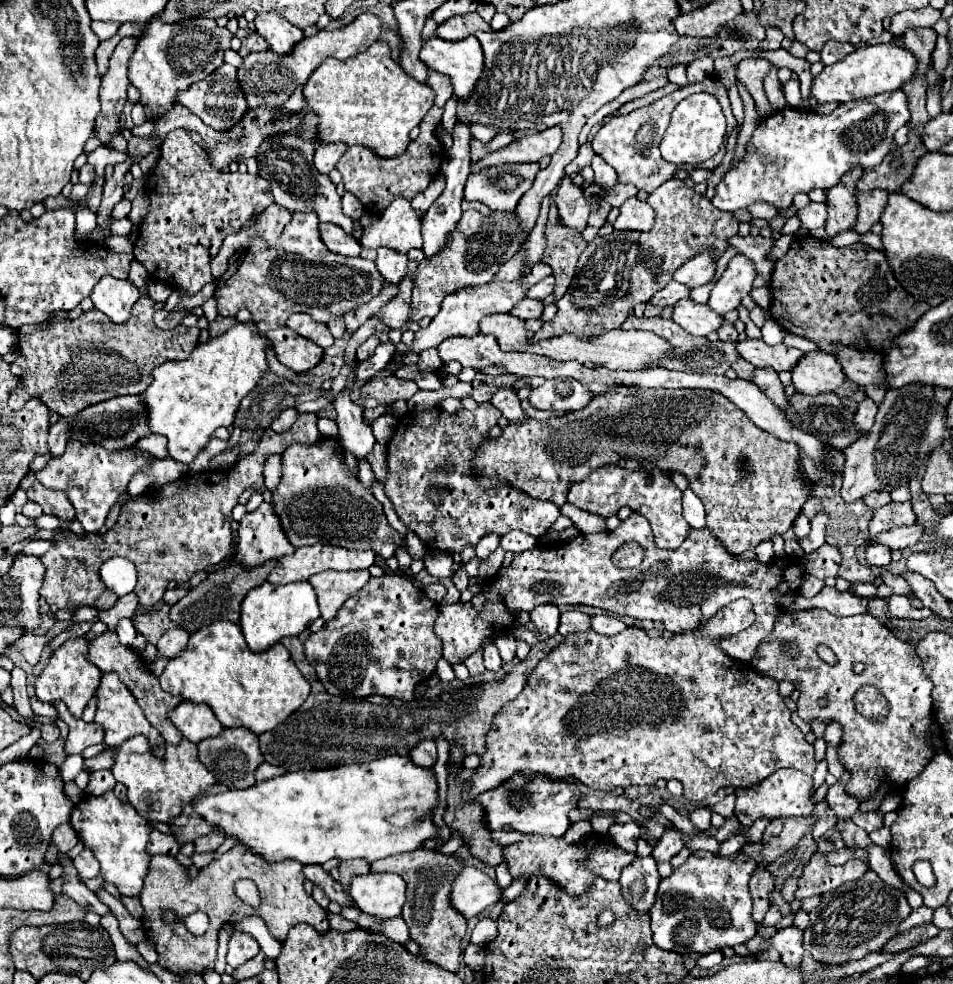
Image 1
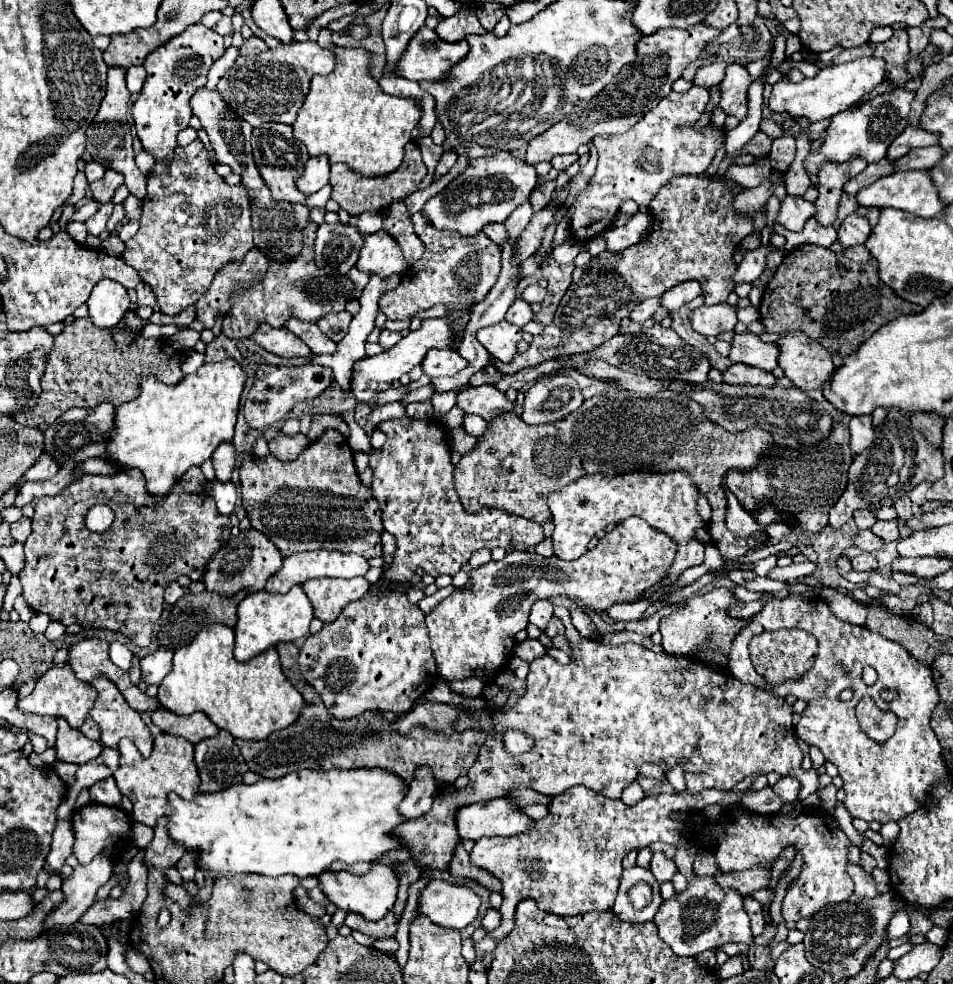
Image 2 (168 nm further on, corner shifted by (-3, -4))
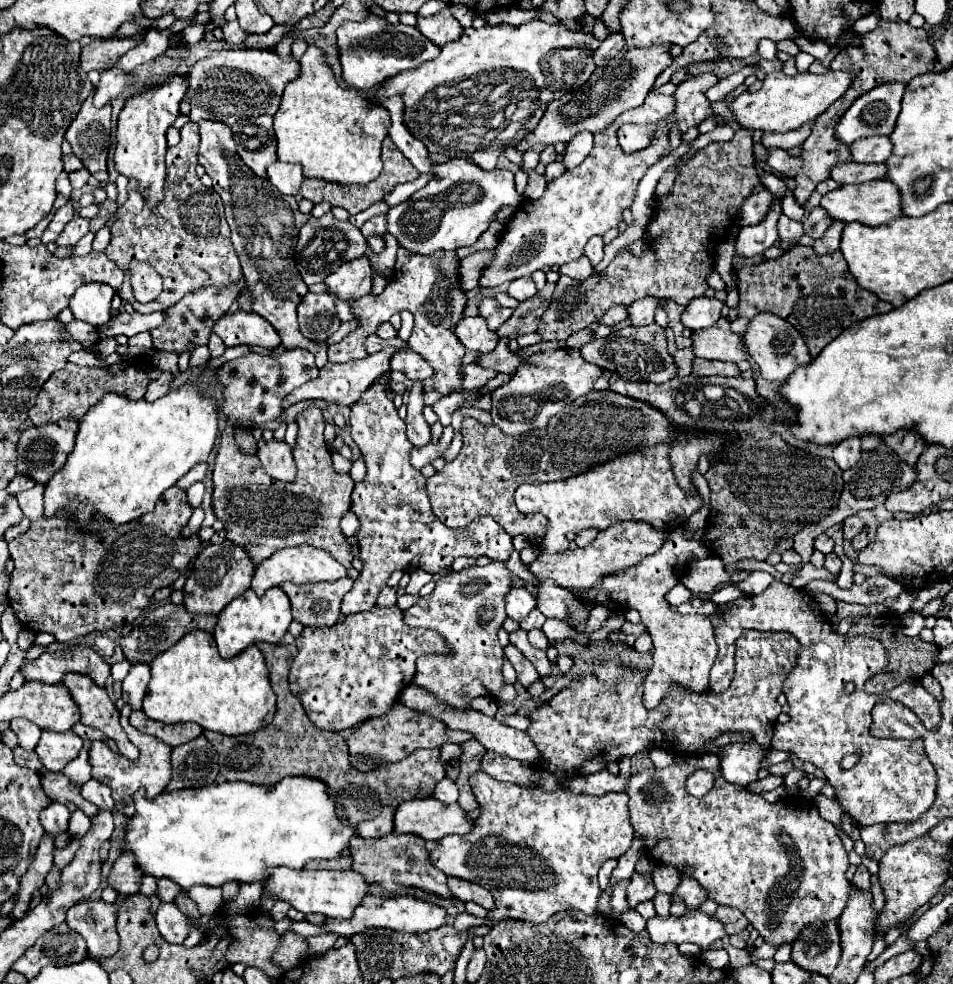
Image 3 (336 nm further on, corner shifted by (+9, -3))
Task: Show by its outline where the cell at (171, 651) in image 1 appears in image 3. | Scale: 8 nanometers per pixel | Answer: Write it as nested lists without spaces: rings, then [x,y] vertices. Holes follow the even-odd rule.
[[[144,663],[132,665],[130,673],[122,681],[122,699],[134,711],[140,711],[140,707],[142,707],[142,699],[146,695],[148,681],[150,681],[150,667],[144,665]]]

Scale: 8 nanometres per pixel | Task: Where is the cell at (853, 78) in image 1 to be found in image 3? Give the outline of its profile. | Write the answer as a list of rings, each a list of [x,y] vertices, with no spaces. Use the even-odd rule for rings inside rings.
[[[774,71],[766,75],[760,91],[756,93],[746,91],[734,97],[728,109],[734,113],[736,123],[744,129],[750,131],[760,129],[762,133],[788,133],[822,115],[836,99],[844,95],[850,83],[852,83],[852,75],[846,71],[828,71],[824,75],[800,73],[796,77],[786,77],[782,71]]]

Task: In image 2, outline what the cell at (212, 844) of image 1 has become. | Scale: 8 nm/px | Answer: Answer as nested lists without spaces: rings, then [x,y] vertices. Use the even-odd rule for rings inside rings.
[[[186,852],[180,860],[178,860],[178,864],[176,864],[176,868],[180,870],[180,876],[184,878],[184,880],[194,880],[194,872],[196,872],[196,852]]]

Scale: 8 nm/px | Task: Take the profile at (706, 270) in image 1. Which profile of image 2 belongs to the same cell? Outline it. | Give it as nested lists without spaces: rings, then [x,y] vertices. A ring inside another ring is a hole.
[[[688,280],[688,282],[678,284],[676,288],[664,292],[664,294],[662,294],[662,306],[664,306],[668,312],[676,312],[680,306],[688,304],[690,300],[694,300],[694,298],[700,296],[700,294],[702,294],[700,282]]]

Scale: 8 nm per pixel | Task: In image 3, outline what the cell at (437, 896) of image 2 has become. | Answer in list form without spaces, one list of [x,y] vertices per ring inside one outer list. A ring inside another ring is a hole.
[[[368,897],[360,907],[356,907],[352,919],[338,921],[338,919],[326,919],[324,921],[324,931],[326,933],[336,933],[344,939],[350,939],[356,933],[362,933],[366,929],[390,929],[390,931],[402,931],[402,933],[426,933],[432,929],[438,929],[440,925],[446,923],[446,911],[438,905],[430,905],[426,901],[414,899],[414,897]]]

